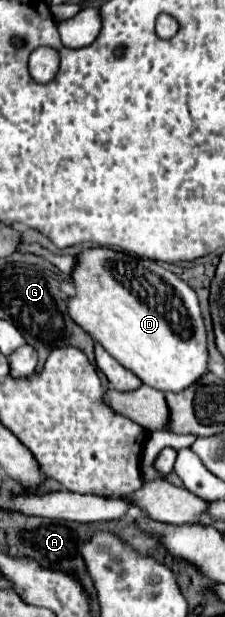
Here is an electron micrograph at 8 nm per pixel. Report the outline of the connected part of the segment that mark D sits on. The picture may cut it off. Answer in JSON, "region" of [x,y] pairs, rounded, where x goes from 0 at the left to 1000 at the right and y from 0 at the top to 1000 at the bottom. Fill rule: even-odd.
{"region":[[[444,399],[356,408],[311,447],[329,480],[302,483],[302,512],[649,626],[800,635],[924,603],[916,532],[880,483],[773,441],[684,421]]]}

